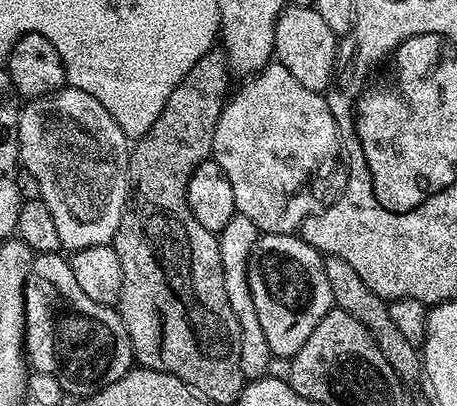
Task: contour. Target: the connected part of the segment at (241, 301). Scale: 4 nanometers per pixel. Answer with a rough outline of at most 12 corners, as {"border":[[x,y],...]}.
{"border":[[236,214],[217,233],[224,290],[240,322],[240,370],[249,382],[272,357],[248,286],[259,231]]}

